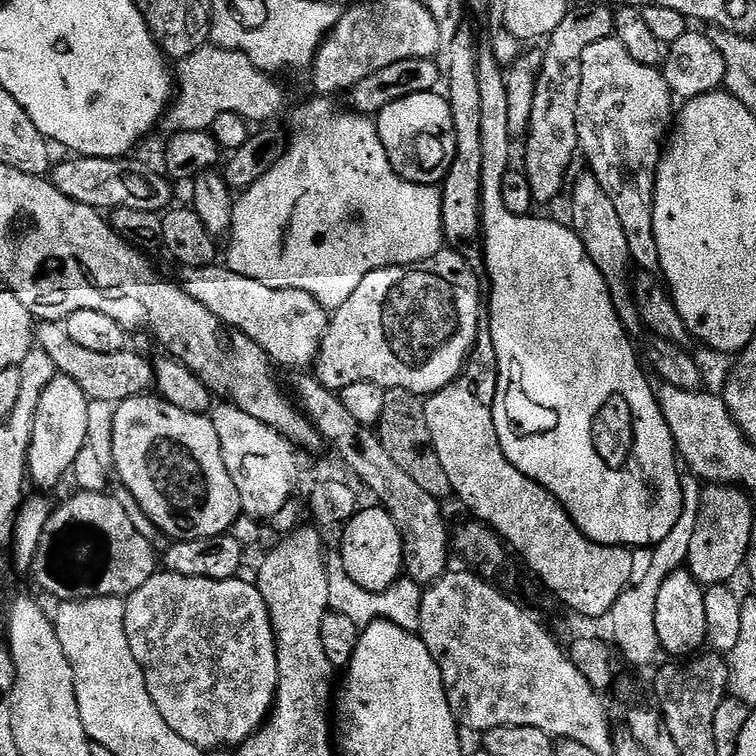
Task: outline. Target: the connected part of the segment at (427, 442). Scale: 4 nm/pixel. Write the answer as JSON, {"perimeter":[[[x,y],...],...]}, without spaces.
{"perimeter":[[[390,388],[386,391],[386,406],[382,412],[382,418],[378,425],[378,435],[382,446],[386,446],[390,458],[426,490],[426,494],[437,498],[451,497],[453,495],[450,474],[442,470],[442,458],[432,445],[430,438],[430,426],[426,426],[426,410],[424,409],[424,400],[416,396],[410,390],[401,388]]]}

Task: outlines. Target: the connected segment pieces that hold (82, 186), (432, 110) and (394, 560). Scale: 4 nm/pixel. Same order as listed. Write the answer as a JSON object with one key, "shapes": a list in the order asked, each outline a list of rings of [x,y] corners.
{"shapes":[[[[76,156],[68,159],[72,160],[64,160],[57,168],[55,165],[51,169],[50,179],[56,189],[66,194],[66,198],[82,202],[82,206],[90,206],[97,210],[129,208],[163,213],[173,203],[171,202],[173,185],[169,177],[147,168],[140,160],[132,160],[133,158],[115,160],[93,156]]],[[[436,94],[431,97],[431,100],[432,104],[416,104],[420,102],[394,103],[376,113],[374,119],[378,138],[382,138],[382,146],[386,146],[386,154],[390,158],[390,166],[393,170],[403,180],[411,184],[440,186],[447,178],[450,166],[456,157],[456,135],[454,134],[454,118],[450,114],[447,95]]],[[[382,506],[361,507],[355,516],[347,517],[344,537],[338,547],[339,556],[344,563],[346,574],[362,590],[385,592],[391,584],[401,579],[404,572],[404,547],[394,518]]]]}

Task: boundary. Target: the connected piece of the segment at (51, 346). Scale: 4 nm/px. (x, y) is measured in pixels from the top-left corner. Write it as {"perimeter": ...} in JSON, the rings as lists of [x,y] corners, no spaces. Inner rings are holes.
{"perimeter":[[[44,322],[37,327],[36,344],[50,359],[54,361],[57,373],[69,376],[78,382],[88,399],[108,402],[112,405],[121,404],[131,396],[143,396],[153,387],[153,361],[139,356],[136,352],[125,350],[114,354],[98,354],[98,350],[86,350],[86,346],[78,346],[74,338],[70,338],[67,327],[60,322]]]}

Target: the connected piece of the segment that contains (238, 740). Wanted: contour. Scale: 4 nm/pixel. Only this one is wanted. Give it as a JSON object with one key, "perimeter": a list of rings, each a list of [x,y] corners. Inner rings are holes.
{"perimeter":[[[160,570],[124,600],[124,621],[130,650],[144,671],[146,690],[174,734],[182,734],[186,742],[208,750],[223,744],[245,744],[263,728],[276,703],[280,675],[272,619],[255,583],[247,584],[244,578],[186,578]]]}

